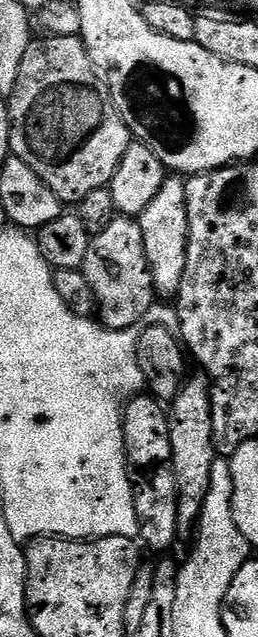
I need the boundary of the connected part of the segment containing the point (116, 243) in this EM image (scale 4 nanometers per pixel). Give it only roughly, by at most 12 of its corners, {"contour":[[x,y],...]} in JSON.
{"contour":[[141,224],[92,235],[83,269],[100,325],[132,330],[155,291]]}

